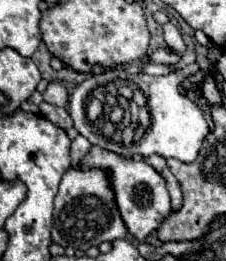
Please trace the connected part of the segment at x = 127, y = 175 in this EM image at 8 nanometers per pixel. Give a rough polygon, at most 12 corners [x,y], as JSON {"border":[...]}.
{"border":[[92,146],[80,168],[108,172],[128,234],[140,242],[172,210],[144,160]]}

